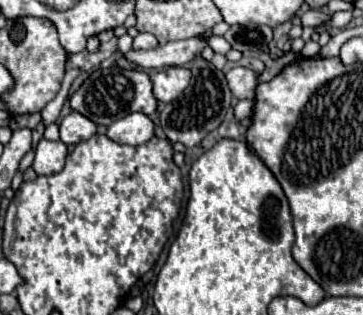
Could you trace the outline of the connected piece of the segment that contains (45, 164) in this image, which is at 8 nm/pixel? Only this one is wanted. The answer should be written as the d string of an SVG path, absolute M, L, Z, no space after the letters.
M41 138L35 150L33 170L43 176L57 174L65 166L65 158L67 158L67 146L63 142L51 142Z

